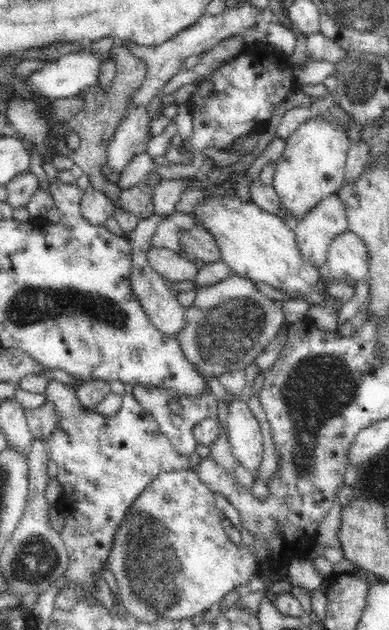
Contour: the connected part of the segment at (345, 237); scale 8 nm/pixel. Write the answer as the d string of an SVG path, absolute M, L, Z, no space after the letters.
M343 232L328 248L324 271L333 280L352 282L366 281L370 270L369 254L365 244L353 232Z

